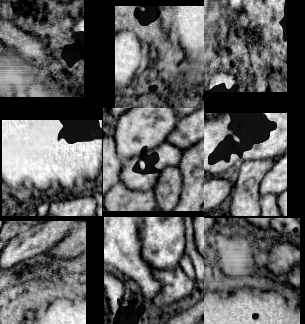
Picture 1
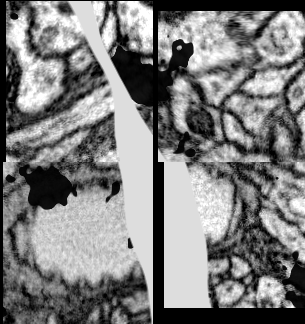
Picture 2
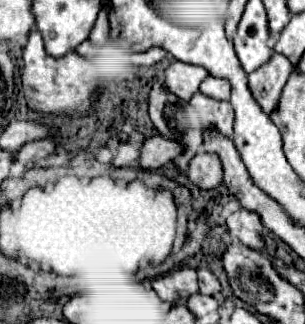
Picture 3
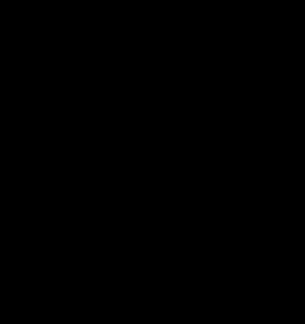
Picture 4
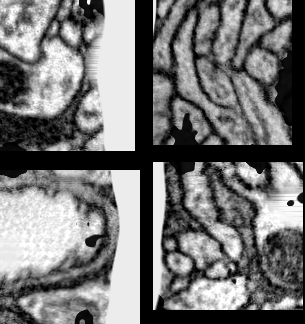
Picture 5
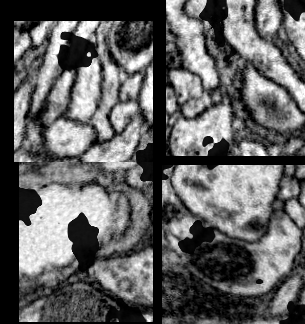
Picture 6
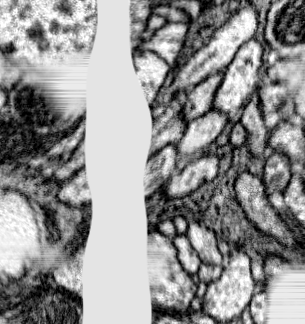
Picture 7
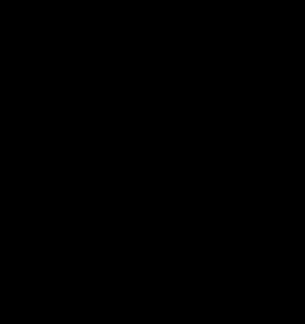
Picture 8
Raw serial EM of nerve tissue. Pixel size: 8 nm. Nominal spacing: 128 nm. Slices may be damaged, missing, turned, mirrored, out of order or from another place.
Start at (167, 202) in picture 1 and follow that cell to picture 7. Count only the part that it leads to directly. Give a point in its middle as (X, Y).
(273, 95)

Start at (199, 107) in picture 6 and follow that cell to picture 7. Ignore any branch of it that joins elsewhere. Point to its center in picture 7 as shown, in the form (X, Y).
(206, 275)

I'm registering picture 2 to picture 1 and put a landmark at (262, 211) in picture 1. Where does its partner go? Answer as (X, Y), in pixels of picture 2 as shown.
(219, 115)

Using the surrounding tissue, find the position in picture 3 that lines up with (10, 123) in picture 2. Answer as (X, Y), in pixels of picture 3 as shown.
(26, 108)

